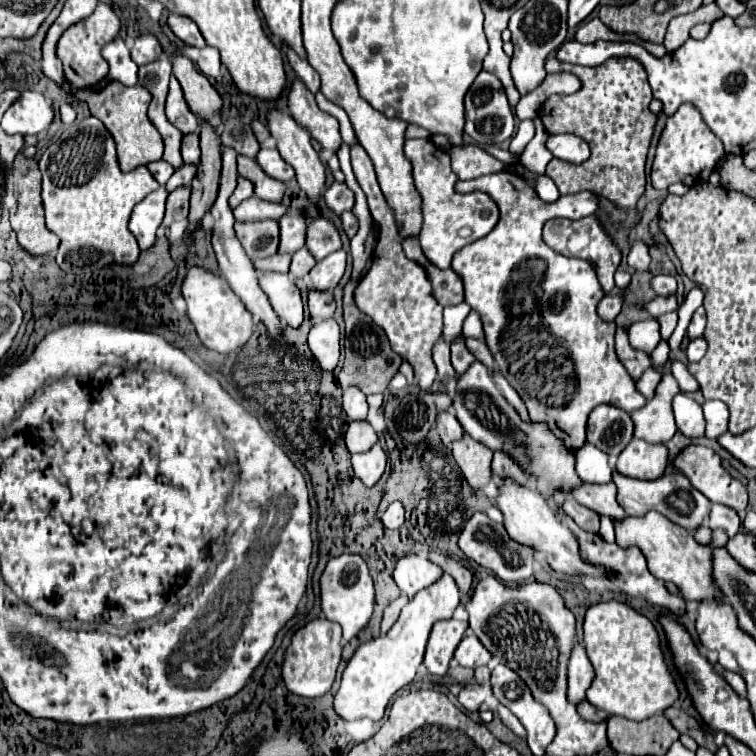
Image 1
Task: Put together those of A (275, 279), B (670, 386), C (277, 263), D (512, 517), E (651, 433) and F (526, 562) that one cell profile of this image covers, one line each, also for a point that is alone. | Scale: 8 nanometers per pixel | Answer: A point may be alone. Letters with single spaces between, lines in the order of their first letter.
A
B E
C
D
F

